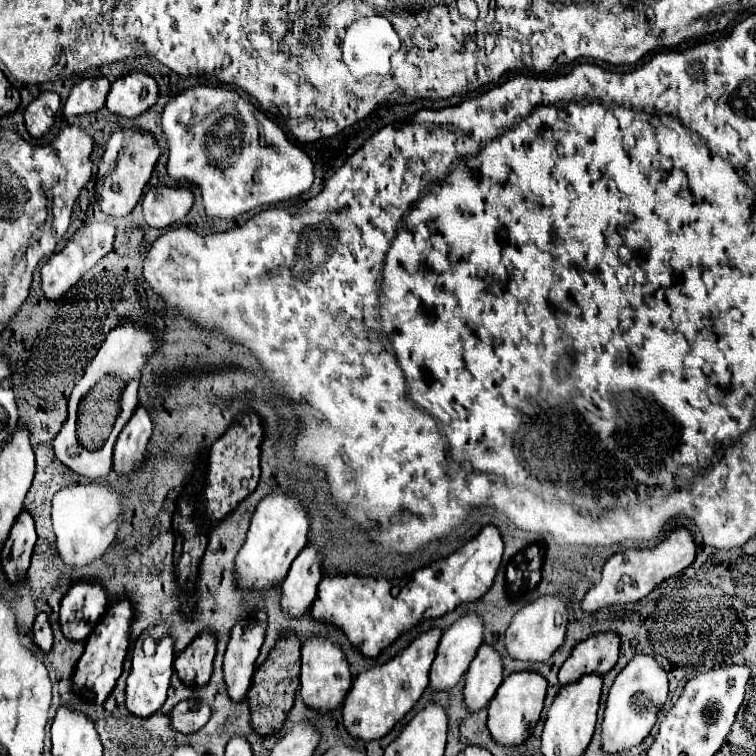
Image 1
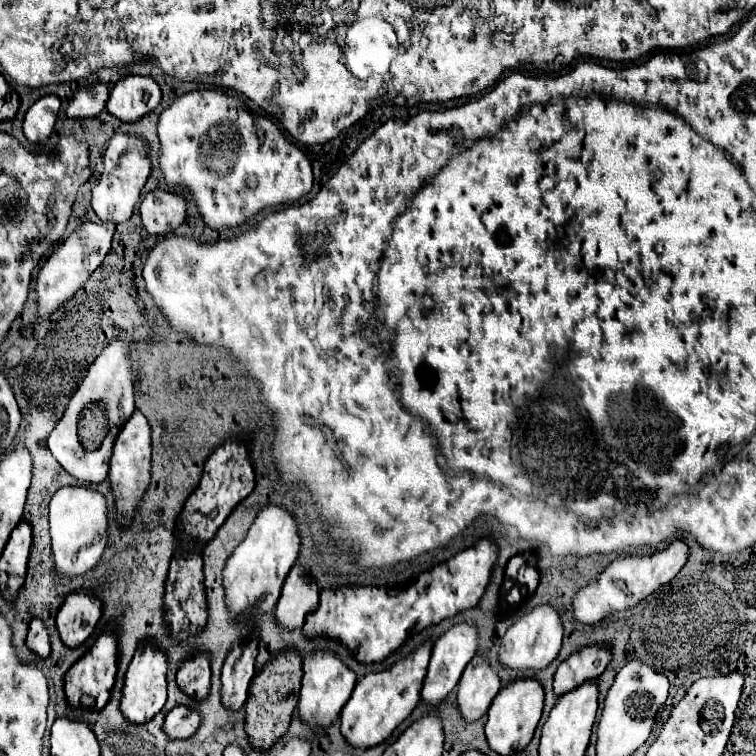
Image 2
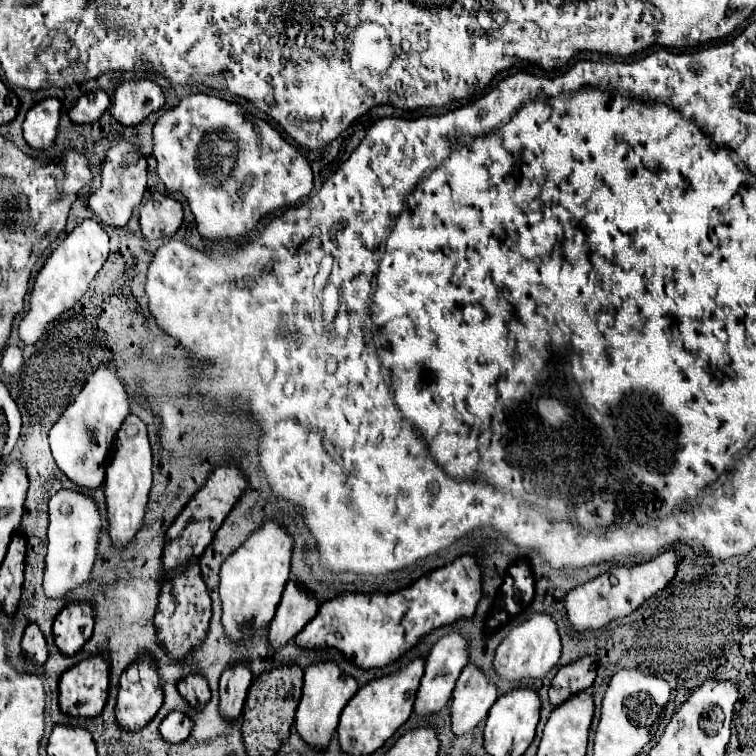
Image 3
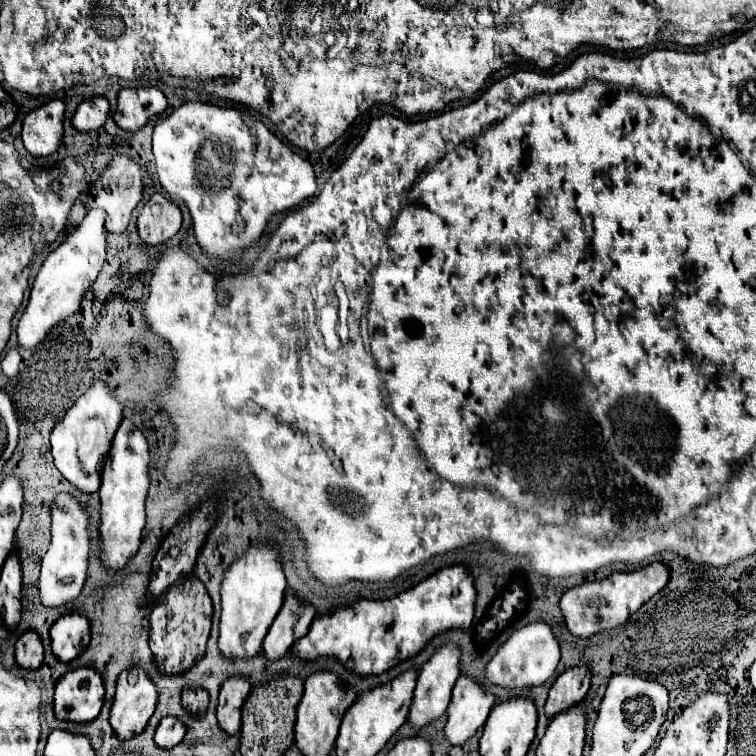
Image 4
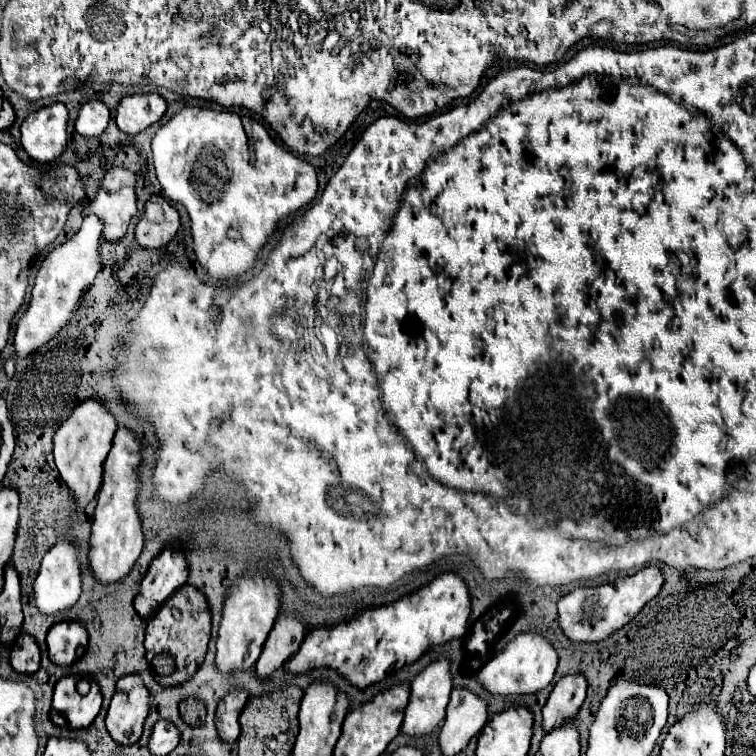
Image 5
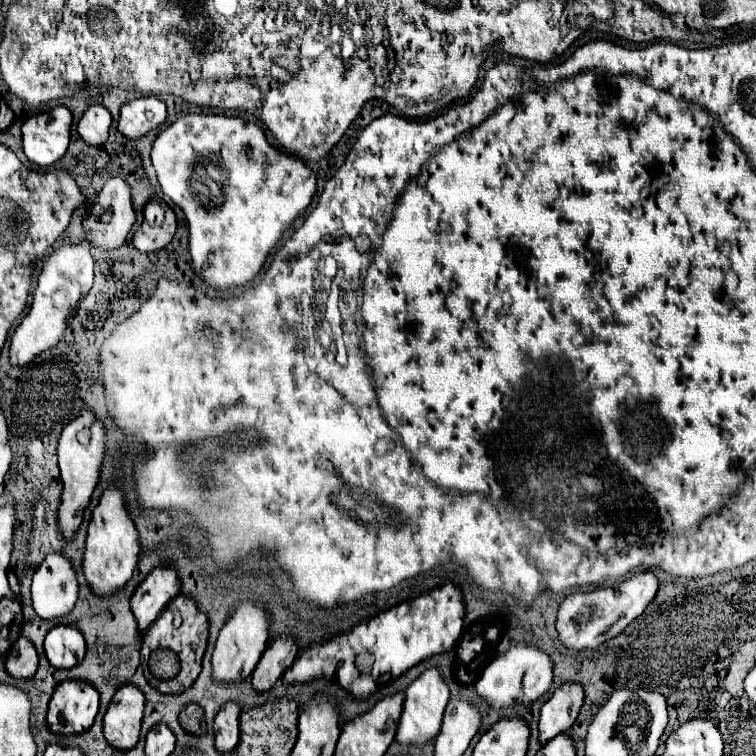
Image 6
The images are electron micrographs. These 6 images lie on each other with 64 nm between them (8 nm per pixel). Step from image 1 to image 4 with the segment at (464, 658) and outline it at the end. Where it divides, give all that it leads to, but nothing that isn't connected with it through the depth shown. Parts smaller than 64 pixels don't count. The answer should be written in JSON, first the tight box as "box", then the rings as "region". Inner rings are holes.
{"box":[408,642,460,728],"region":[[[446,642],[422,666],[420,676],[416,680],[414,700],[412,700],[412,708],[410,708],[410,714],[408,714],[408,720],[416,728],[426,726],[428,722],[440,718],[446,712],[448,702],[450,702],[450,694],[452,694],[452,688],[454,688],[454,682],[456,682],[458,676],[460,676],[460,648],[456,644],[452,644],[452,642]]]}

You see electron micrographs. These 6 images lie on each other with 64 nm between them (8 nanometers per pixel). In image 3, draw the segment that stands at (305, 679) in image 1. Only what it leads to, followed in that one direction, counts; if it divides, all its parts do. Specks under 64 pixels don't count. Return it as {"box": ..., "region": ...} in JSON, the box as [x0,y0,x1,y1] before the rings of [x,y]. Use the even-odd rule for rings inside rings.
{"box":[296,660,358,750],"region":[[[328,660],[328,662],[310,664],[304,670],[304,688],[302,688],[302,698],[296,710],[296,730],[300,732],[300,736],[314,748],[318,750],[324,748],[338,726],[342,708],[356,694],[356,690],[358,690],[358,682],[352,676],[346,676],[336,662]]]}

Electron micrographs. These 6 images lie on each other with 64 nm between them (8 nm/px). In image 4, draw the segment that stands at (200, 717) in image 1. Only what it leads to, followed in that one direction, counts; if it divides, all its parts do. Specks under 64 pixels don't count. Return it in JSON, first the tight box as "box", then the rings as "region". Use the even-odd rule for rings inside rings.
{"box":[154,716,186,748],"region":[[[166,716],[160,720],[160,724],[156,728],[154,742],[160,748],[172,748],[172,746],[180,744],[184,736],[186,736],[186,726],[180,720],[176,720],[176,716]]]}

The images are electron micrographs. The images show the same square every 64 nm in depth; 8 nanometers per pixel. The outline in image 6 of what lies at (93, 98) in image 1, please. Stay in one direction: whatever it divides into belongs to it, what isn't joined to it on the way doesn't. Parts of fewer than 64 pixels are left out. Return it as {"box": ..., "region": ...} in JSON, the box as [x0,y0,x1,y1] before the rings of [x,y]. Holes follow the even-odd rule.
{"box":[78,104,112,146],"region":[[[94,104],[94,106],[88,106],[86,112],[82,114],[82,118],[78,122],[78,134],[82,136],[84,142],[88,142],[92,146],[100,146],[108,138],[110,124],[112,124],[110,112],[104,106]]]}

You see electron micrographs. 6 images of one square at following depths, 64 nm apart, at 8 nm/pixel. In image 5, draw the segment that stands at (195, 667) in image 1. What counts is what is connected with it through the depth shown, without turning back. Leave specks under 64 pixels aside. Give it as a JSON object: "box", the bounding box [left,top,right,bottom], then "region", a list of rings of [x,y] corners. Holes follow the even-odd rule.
{"box":[180,698,206,726],"region":[[[186,698],[180,702],[180,714],[182,714],[184,722],[188,722],[192,726],[202,724],[206,718],[206,704],[196,698]]]}

